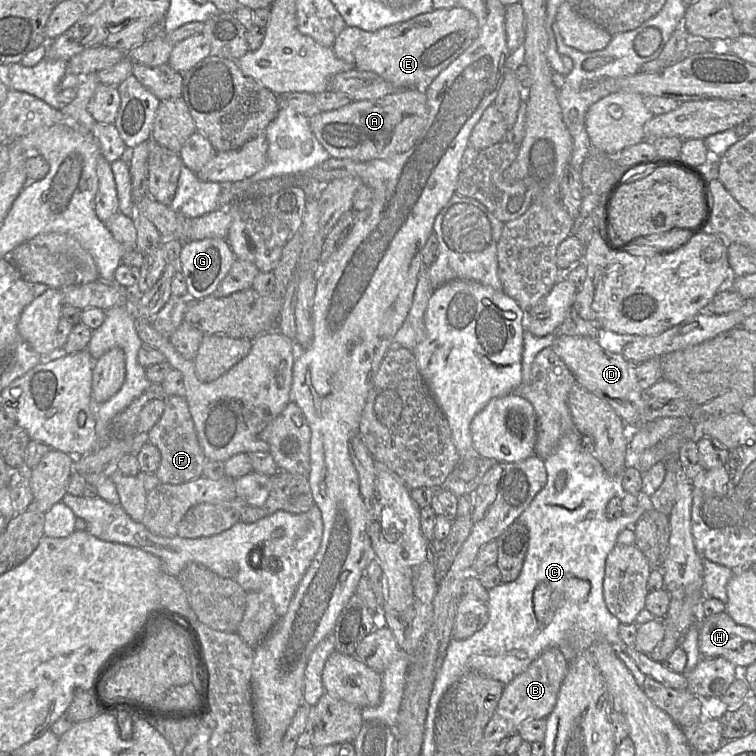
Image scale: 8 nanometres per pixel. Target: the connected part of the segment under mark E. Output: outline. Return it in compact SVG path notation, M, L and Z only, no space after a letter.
M457 5L434 9L374 32L346 26L331 48L340 60L352 68L374 72L398 90L426 88L472 44L478 33L477 18Z

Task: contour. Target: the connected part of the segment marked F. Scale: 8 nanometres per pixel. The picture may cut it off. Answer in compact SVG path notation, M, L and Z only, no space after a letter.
M175 395L168 397L165 401L166 406L161 418L147 433L148 443L156 446L161 453L160 465L155 472L155 475L159 479L160 483L179 485L201 477L203 467L207 459L198 442L194 422L185 397Z

